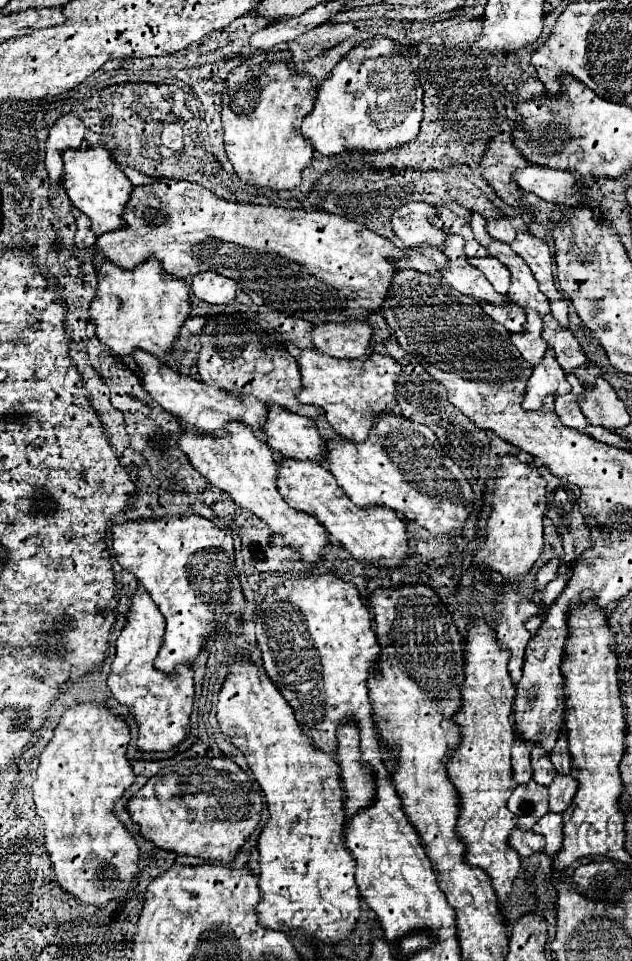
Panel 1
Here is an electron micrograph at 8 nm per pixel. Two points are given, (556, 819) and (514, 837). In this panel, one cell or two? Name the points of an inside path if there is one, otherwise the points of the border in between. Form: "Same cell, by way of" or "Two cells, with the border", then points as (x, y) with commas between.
Two cells, with the border (532, 831), (535, 834), (545, 837), (546, 844), (543, 848), (543, 851)

